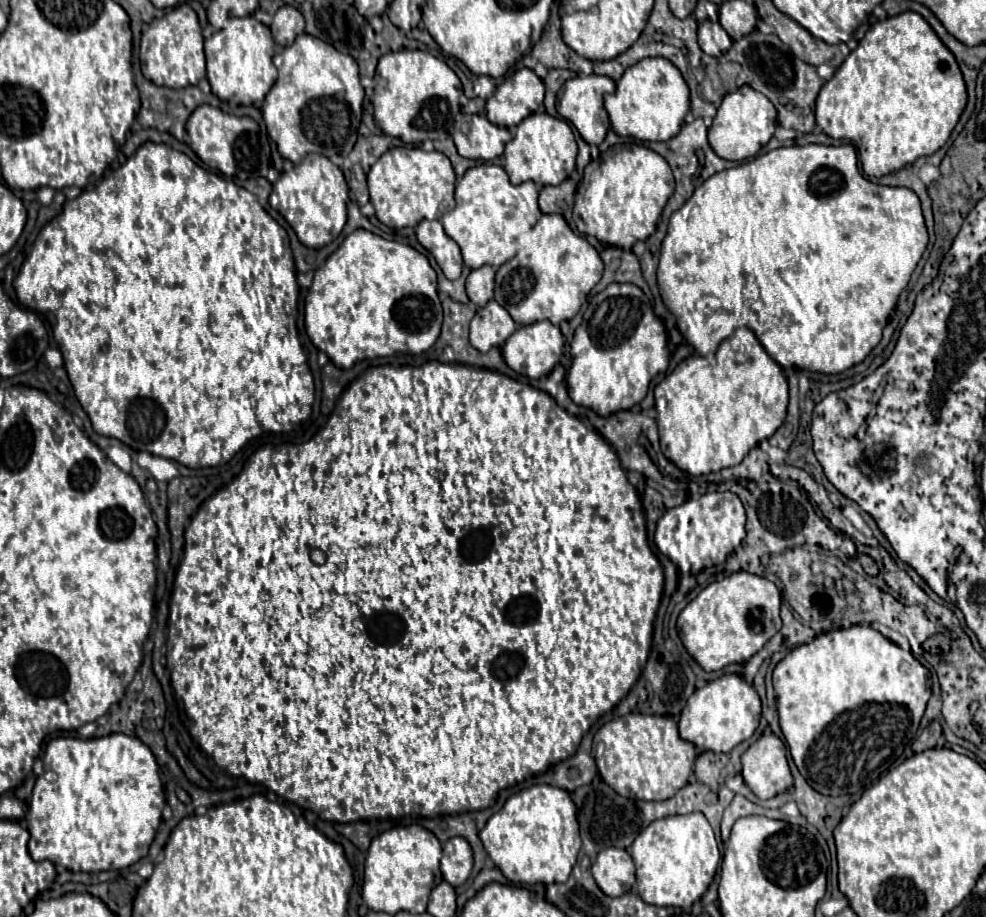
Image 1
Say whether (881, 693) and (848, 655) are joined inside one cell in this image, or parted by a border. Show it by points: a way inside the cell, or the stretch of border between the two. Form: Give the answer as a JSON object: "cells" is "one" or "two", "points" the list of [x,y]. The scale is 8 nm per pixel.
{"cells":"one","points":[[864,675]]}

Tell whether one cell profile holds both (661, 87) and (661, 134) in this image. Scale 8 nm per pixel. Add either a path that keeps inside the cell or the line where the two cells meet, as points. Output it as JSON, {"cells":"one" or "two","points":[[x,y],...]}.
{"cells":"one","points":[[663,111]]}

